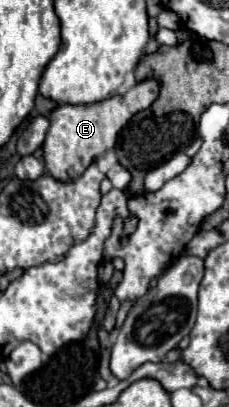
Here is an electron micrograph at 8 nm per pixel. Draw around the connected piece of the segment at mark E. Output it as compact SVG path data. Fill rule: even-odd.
M147 78L137 82L125 94L113 94L101 102L93 104L59 104L49 112L49 130L43 142L45 166L51 176L57 180L75 180L81 176L95 158L99 158L105 150L111 150L117 142L119 130L129 122L129 118L153 104L159 94L159 84L155 78Z

